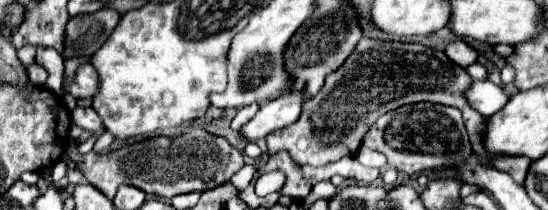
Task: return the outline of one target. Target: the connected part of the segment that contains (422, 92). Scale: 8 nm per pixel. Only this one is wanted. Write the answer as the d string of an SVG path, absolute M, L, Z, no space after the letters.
M362 38L356 50L348 56L348 60L340 66L340 70L332 72L326 78L324 88L304 104L304 112L298 122L268 134L268 154L276 154L286 150L294 162L324 166L328 162L336 162L342 156L354 156L360 148L360 142L374 120L382 114L402 106L416 102L434 102L444 106L456 106L464 114L464 124L470 134L472 148L478 156L482 156L490 166L508 172L516 182L524 182L524 176L530 166L530 158L492 158L484 146L484 116L476 114L468 102L464 102L464 90L472 86L472 76L466 68L448 60L448 56L440 50L432 50L418 44L406 44L404 54L398 54L398 42L372 40Z

